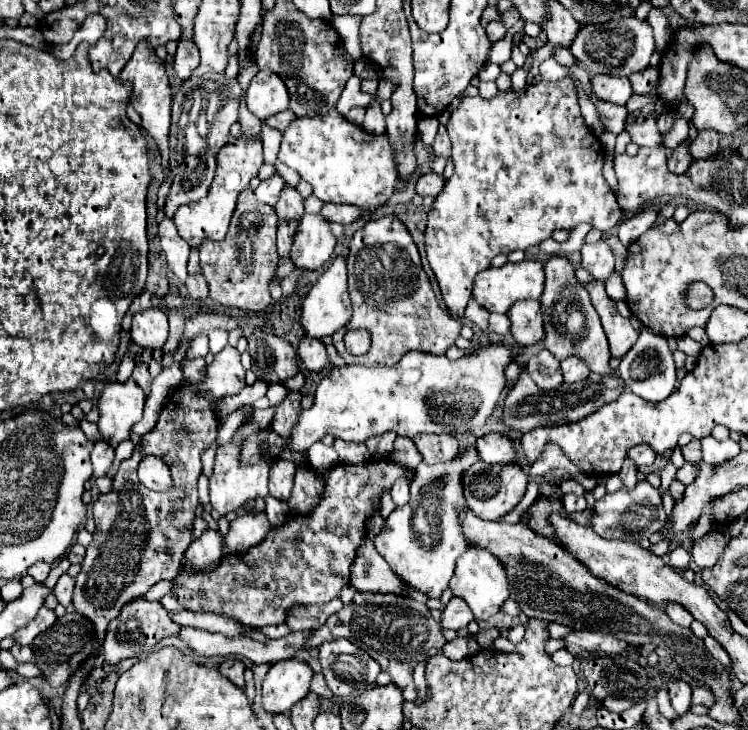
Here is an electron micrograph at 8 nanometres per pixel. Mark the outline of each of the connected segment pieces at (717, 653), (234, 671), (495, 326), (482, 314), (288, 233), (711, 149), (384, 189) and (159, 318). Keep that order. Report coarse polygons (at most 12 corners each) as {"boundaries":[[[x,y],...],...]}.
{"boundaries":[[[704,638],[708,652],[722,662],[724,666],[732,666],[724,648],[712,638]],[[224,658],[218,670],[244,688],[246,666],[238,658]],[[506,314],[490,316],[490,332],[500,336],[510,332]],[[476,300],[468,302],[464,316],[480,330],[488,330],[488,312]],[[294,228],[278,230],[278,254],[288,258]],[[698,132],[690,144],[694,160],[718,154],[718,134]],[[336,110],[298,117],[278,160],[322,202],[382,208],[388,134]],[[158,308],[132,318],[130,338],[142,348],[160,348],[168,318]]]}

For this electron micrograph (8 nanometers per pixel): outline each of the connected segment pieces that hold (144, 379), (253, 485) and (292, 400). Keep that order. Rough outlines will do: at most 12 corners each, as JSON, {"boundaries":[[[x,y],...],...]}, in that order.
{"boundaries":[[[136,362],[132,378],[148,394],[150,372],[146,362]],[[242,442],[216,452],[210,506],[238,510],[268,496],[270,462],[238,466]],[[302,392],[288,394],[269,424],[280,436],[288,436],[300,408]]]}

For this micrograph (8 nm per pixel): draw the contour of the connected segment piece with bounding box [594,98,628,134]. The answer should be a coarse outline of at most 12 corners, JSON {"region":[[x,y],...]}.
{"region":[[594,98],[606,130],[620,134],[626,128],[624,106]]}

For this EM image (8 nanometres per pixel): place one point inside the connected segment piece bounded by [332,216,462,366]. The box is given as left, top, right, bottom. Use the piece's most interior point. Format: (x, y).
(392, 299)

